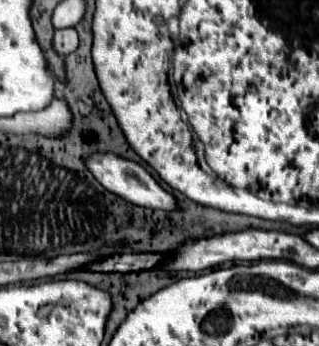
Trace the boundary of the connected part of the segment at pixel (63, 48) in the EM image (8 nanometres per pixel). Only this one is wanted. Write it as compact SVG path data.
M63 28L63 30L57 30L55 32L53 46L55 46L55 50L61 56L67 56L67 54L75 52L77 50L77 44L79 44L79 36L77 36L77 30L75 28Z

